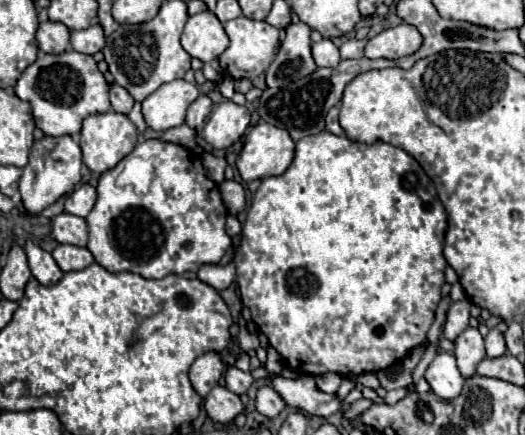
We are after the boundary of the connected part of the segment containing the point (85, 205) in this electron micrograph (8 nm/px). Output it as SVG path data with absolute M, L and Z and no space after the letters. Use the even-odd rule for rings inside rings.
M81 184L77 190L73 190L73 192L67 196L67 200L65 200L65 212L85 218L85 216L91 212L91 208L93 208L95 198L97 198L95 186L91 186L91 184Z

